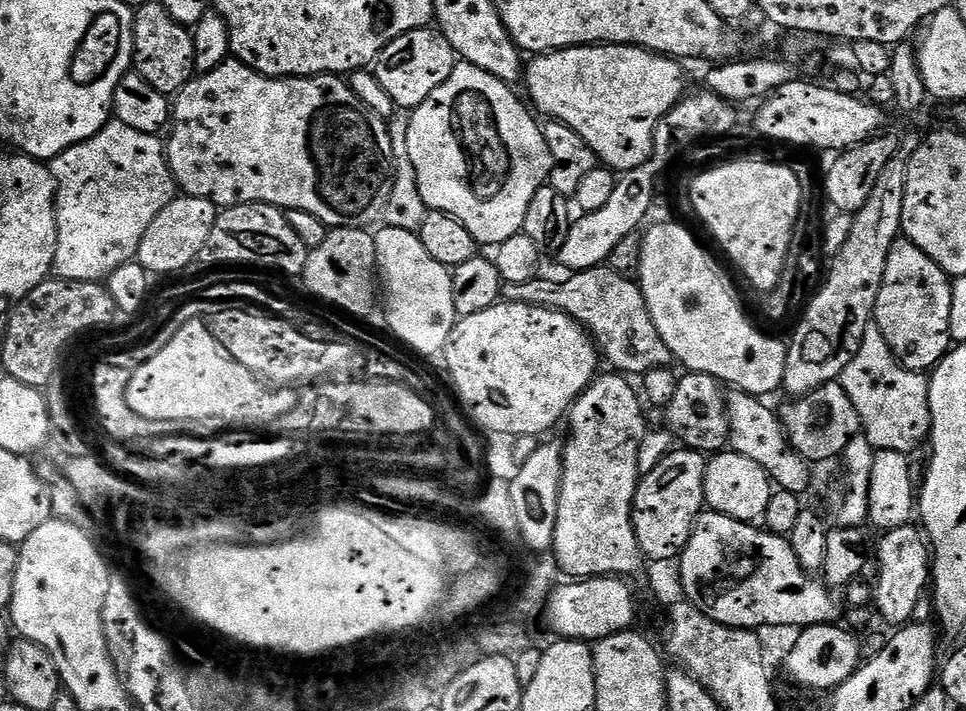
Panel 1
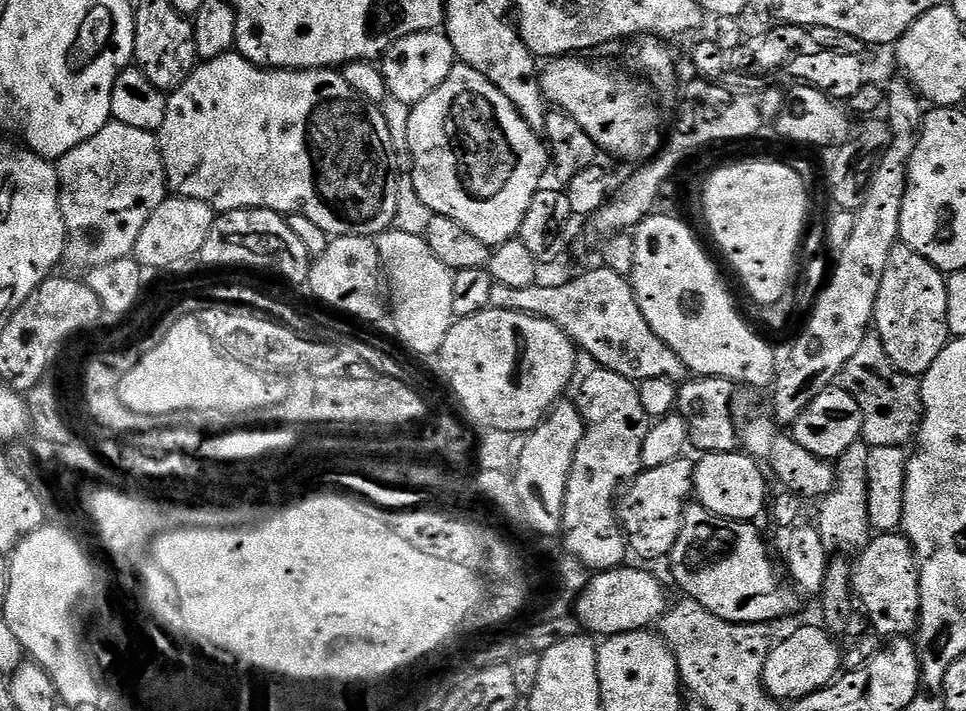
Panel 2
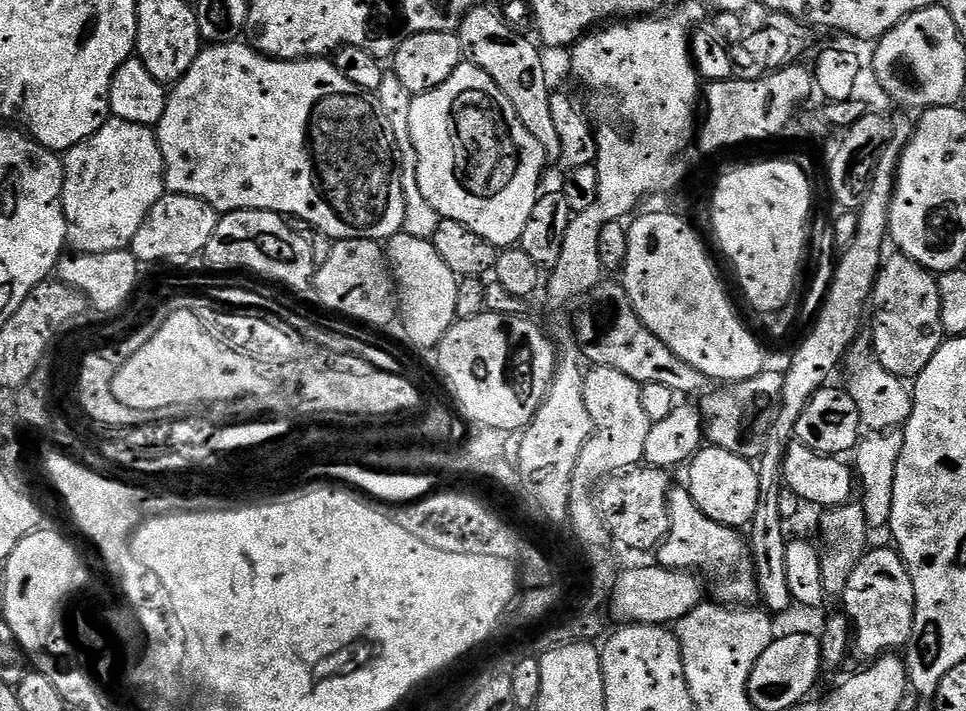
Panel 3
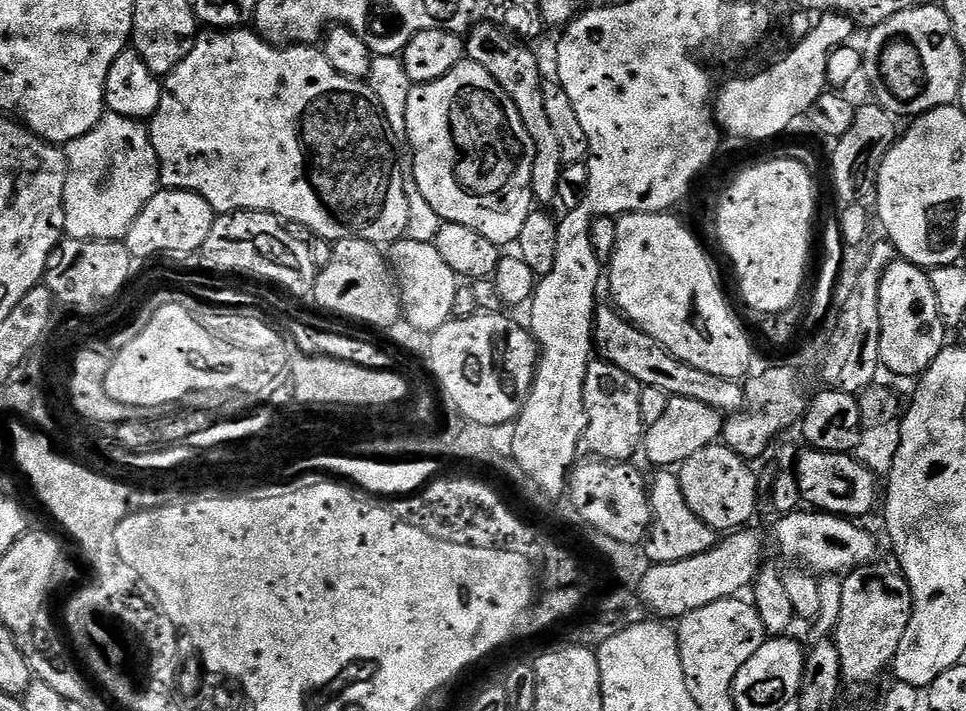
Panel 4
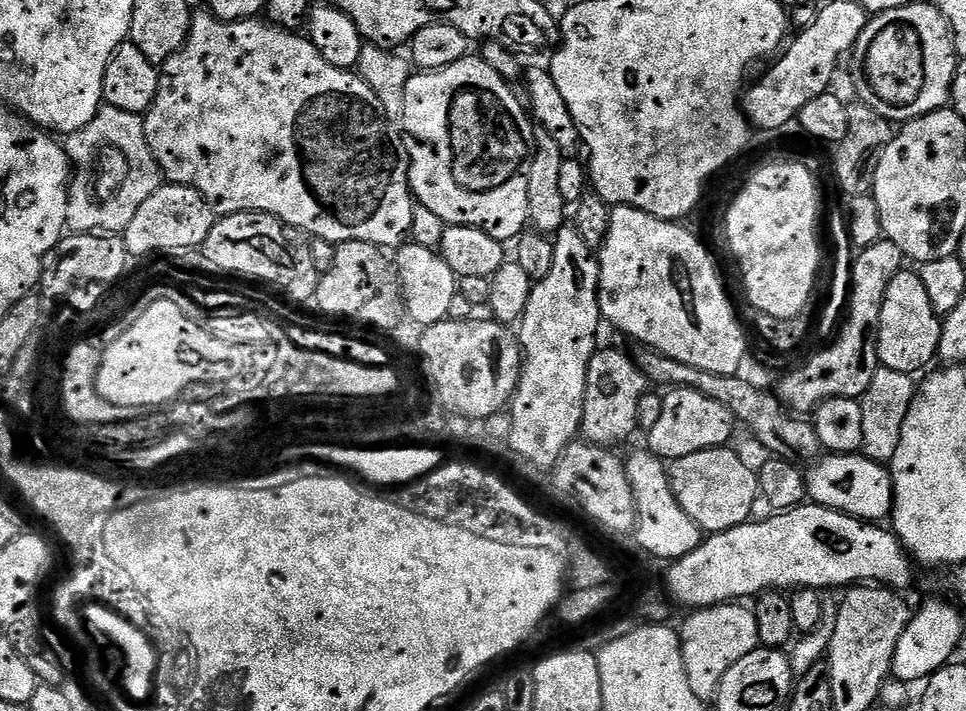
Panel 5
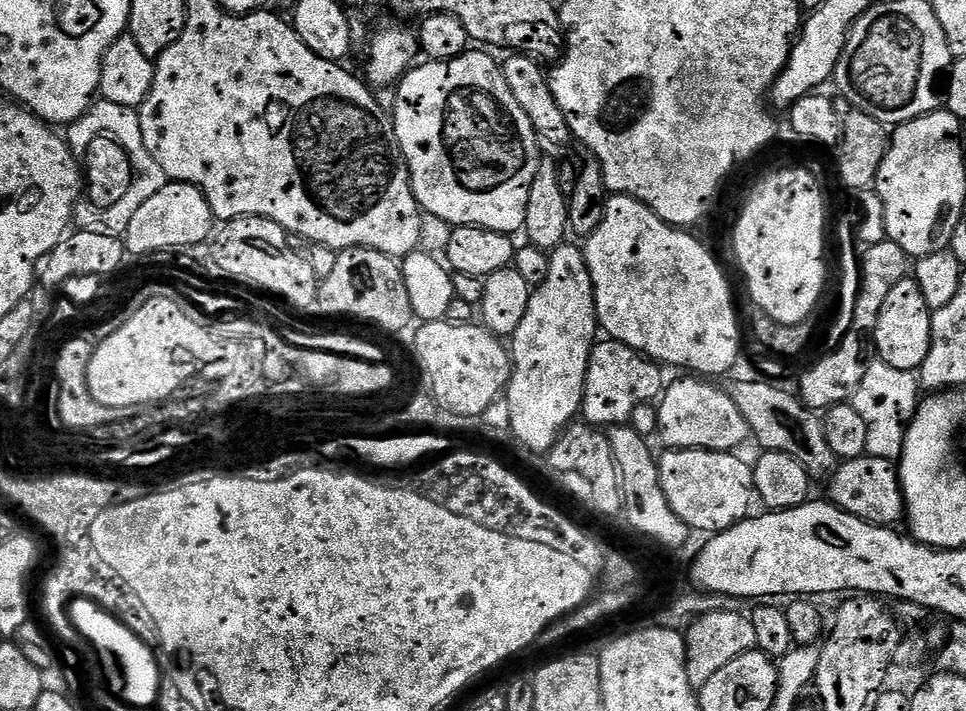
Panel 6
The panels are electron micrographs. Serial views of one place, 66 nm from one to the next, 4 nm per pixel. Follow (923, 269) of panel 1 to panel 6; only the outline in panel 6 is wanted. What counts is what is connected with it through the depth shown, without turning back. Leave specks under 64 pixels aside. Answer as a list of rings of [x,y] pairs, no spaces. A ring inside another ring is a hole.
[[[905,278],[898,282],[898,286],[894,286],[894,290],[890,290],[886,297],[882,314],[878,314],[875,355],[890,366],[895,366],[897,370],[916,372],[922,362],[926,362],[926,354],[930,354],[932,314],[933,309],[926,306],[926,298],[922,298],[922,290],[914,278]]]

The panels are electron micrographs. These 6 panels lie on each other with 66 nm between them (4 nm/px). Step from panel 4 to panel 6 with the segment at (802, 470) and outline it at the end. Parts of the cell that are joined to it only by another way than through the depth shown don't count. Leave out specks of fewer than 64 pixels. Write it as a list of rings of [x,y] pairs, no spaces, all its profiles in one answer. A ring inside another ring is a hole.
[[[862,455],[853,460],[845,460],[827,481],[827,499],[843,512],[854,514],[871,524],[896,526],[905,519],[904,491],[900,486],[897,465],[886,458]]]

